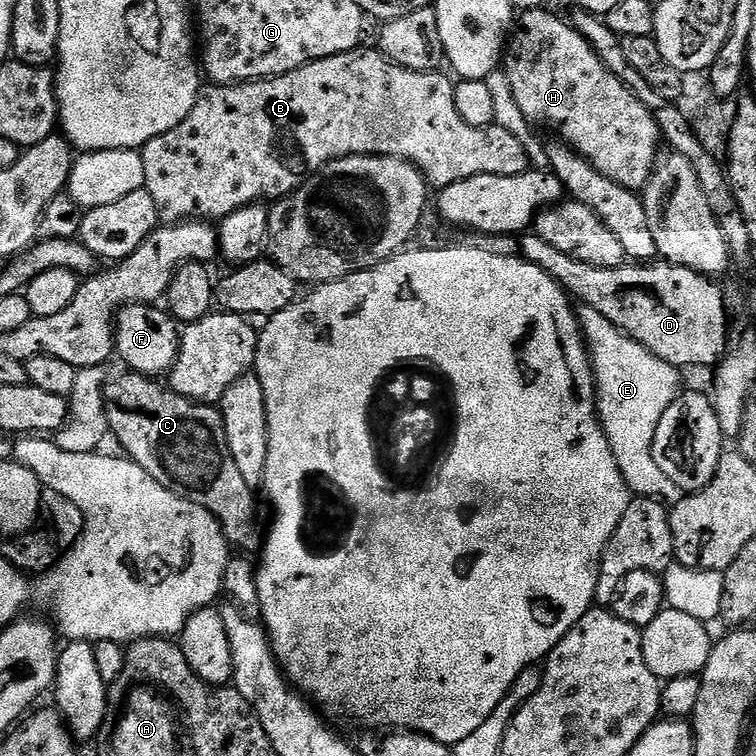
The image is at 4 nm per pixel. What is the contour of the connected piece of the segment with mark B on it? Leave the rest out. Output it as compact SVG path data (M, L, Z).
M361 46L337 56L315 60L298 70L287 72L281 76L273 76L267 80L250 80L246 84L209 83L207 86L201 87L190 114L186 114L186 118L178 126L174 126L174 130L166 130L166 134L158 134L158 138L146 142L143 148L139 149L142 166L146 170L143 188L148 191L150 198L154 198L154 206L158 206L161 221L165 225L185 222L219 222L224 217L234 214L239 208L247 207L248 204L263 200L272 202L277 198L292 195L332 160L341 160L344 156L396 156L400 160L409 160L424 173L424 179L436 190L450 186L454 182L462 182L466 178L474 178L478 174L513 176L529 171L530 161L526 150L522 146L522 142L518 142L518 138L514 138L514 134L510 134L510 130L502 130L495 126L479 128L462 122L462 114L458 114L458 106L454 106L456 90L453 81L450 82L446 77L440 76L439 71L406 70L392 60L387 60L383 52L375 47L372 48Z

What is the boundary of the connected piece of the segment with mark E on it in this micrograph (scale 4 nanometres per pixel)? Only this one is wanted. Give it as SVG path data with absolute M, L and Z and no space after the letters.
M581 307L578 319L588 354L592 357L592 370L596 373L596 412L614 450L622 478L636 496L659 498L669 506L676 505L682 499L680 488L670 482L662 470L658 470L652 447L658 422L662 422L662 414L670 410L672 403L681 394L681 369L650 354L646 346L634 342L634 338L618 330L614 322L602 318L598 310Z

